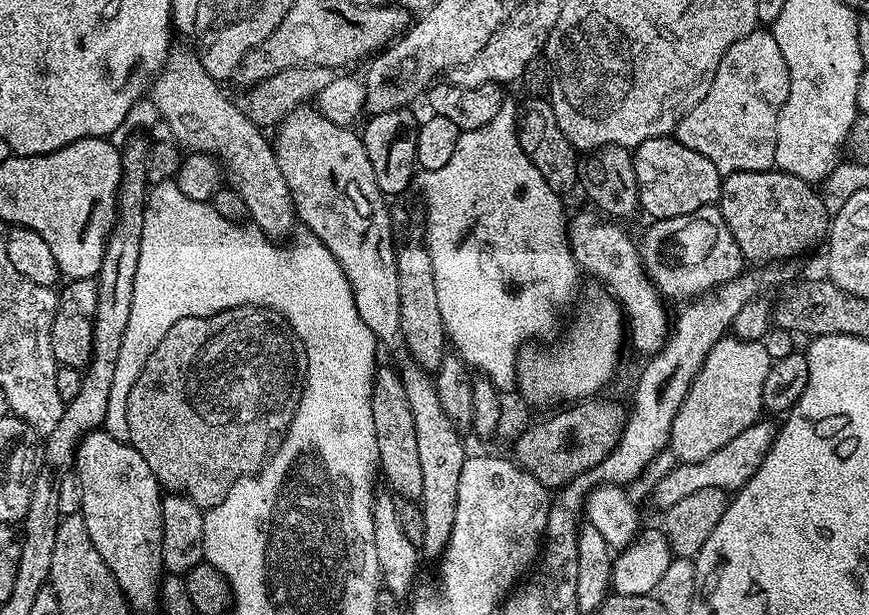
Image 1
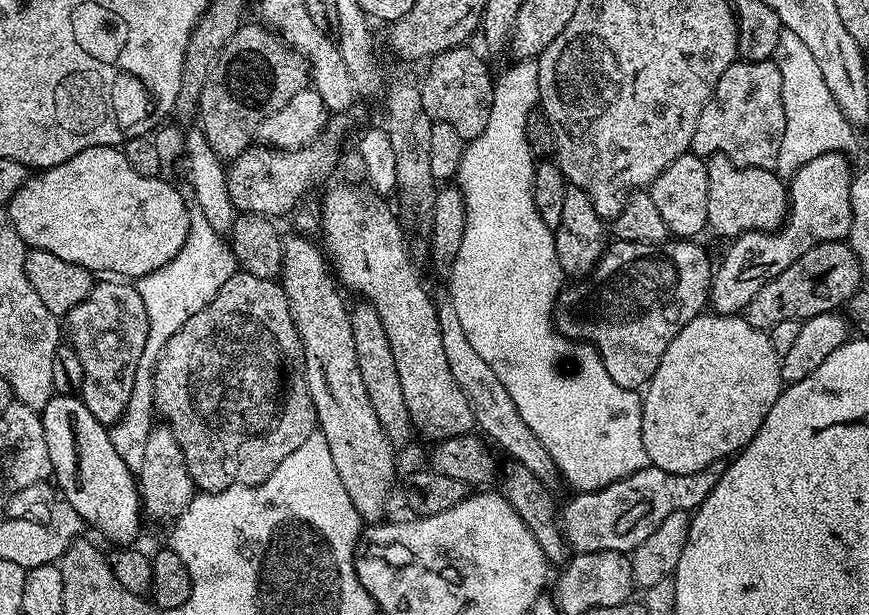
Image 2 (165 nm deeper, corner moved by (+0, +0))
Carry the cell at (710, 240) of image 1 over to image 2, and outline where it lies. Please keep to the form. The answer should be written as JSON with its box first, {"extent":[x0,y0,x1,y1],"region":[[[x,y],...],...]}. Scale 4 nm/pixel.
{"extent":[554,238,714,389],"region":[[[672,238],[663,244],[613,239],[587,277],[579,283],[569,283],[561,291],[554,309],[555,331],[569,340],[591,344],[602,358],[606,374],[610,374],[618,386],[643,389],[654,370],[658,370],[658,362],[662,362],[662,354],[666,354],[666,346],[674,342],[678,330],[701,315],[709,303],[714,260],[696,243],[700,242],[692,238]]]}

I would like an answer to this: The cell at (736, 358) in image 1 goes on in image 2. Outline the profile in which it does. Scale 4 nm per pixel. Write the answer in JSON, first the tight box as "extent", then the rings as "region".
{"extent":[642,314,781,474],"region":[[[701,314],[695,316],[690,322],[686,322],[686,326],[682,326],[682,330],[678,330],[674,342],[670,342],[670,346],[666,346],[666,354],[662,354],[662,362],[658,362],[658,370],[654,370],[654,374],[648,379],[642,392],[642,446],[646,446],[649,465],[666,470],[670,474],[694,474],[712,464],[718,464],[735,457],[737,452],[742,451],[752,441],[754,434],[760,432],[760,427],[770,406],[774,406],[781,391],[780,355],[774,350],[765,329],[750,326],[747,318],[740,314],[731,316]]]}

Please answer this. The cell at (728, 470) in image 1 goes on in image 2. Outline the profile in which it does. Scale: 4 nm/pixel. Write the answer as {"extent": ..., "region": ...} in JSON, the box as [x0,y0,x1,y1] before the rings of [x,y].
{"extent":[558,463,725,554],"region":[[[718,463],[698,470],[694,474],[670,474],[661,468],[649,466],[593,492],[576,492],[565,504],[563,501],[558,512],[558,523],[563,543],[568,548],[572,547],[571,551],[576,554],[581,552],[630,554],[638,546],[642,546],[642,542],[646,542],[646,538],[650,538],[650,534],[654,534],[654,530],[658,530],[658,526],[662,526],[662,518],[675,512],[691,513],[699,508],[701,502],[710,494],[710,490],[714,490],[714,486],[724,469],[725,465]]]}

